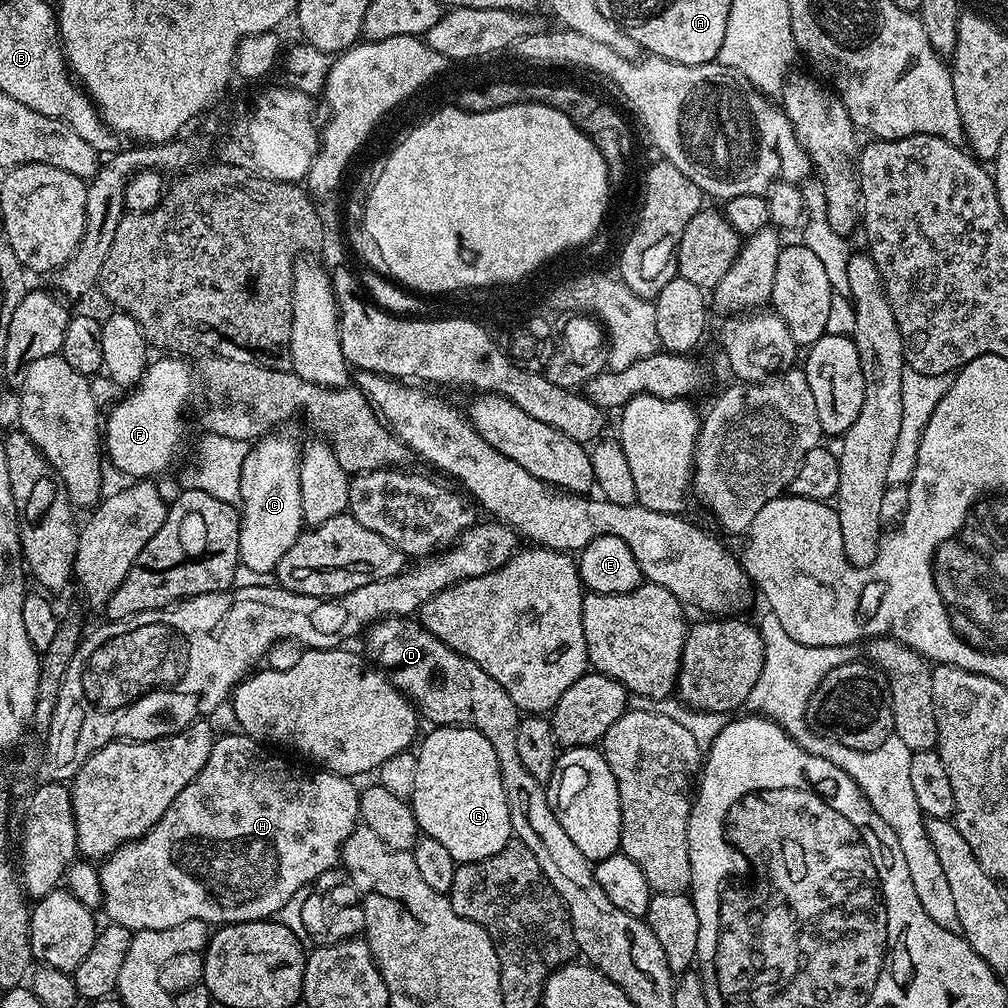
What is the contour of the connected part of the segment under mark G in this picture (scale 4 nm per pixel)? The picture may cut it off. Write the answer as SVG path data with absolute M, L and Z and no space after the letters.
M436 726L431 731L424 741L419 741L420 748L418 744L414 794L410 801L421 833L438 838L438 842L450 850L450 858L462 864L485 860L487 856L498 854L498 850L502 850L502 846L506 846L513 835L506 790L502 786L500 763L494 754L494 746L490 746L488 739L473 728Z

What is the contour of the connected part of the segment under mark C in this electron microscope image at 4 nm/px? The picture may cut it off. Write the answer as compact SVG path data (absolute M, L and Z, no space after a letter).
M265 434L251 445L249 453L246 454L245 461L242 464L241 474L241 502L242 515L240 517L240 562L246 569L252 572L268 572L275 573L278 562L282 558L282 554L286 554L286 550L290 550L290 546L294 544L300 536L302 529L305 527L304 511L302 510L302 490L300 489L300 458L302 455L301 445L296 445L288 436L272 436L276 434Z

